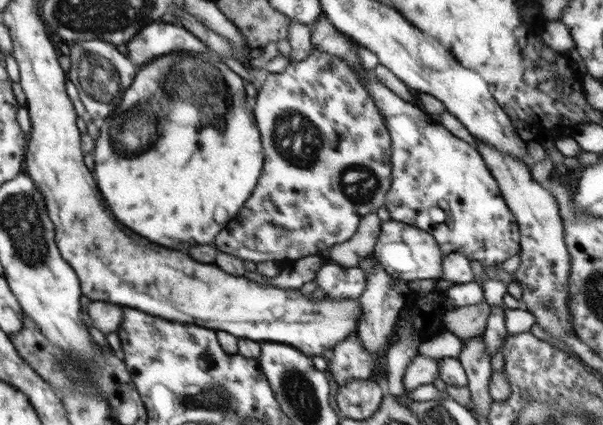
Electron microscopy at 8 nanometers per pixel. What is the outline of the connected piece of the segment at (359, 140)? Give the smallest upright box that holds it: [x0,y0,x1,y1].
[215,49,392,263]

